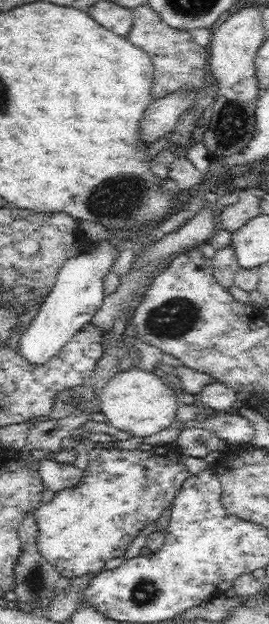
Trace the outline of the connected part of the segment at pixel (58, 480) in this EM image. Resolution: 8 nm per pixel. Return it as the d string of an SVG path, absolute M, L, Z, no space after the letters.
M47 457L40 462L40 474L46 489L56 494L67 487L75 487L84 473L75 464L57 462L53 457Z

